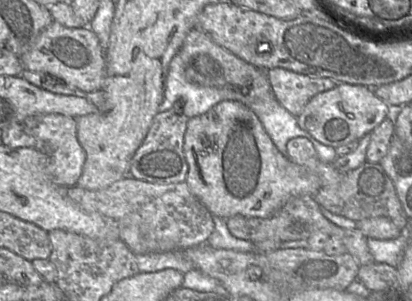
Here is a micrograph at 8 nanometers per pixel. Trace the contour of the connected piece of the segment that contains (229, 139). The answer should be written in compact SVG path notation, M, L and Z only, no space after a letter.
M223 100L204 114L189 118L184 136L184 153L188 164L188 173L185 181L187 182L190 191L207 208L212 216L218 216L223 219L228 219L235 215L268 218L277 212L290 198L300 195L314 197L318 190L321 189L320 179L308 169L292 163L286 156L282 155L265 131L258 117L248 107L237 101Z

